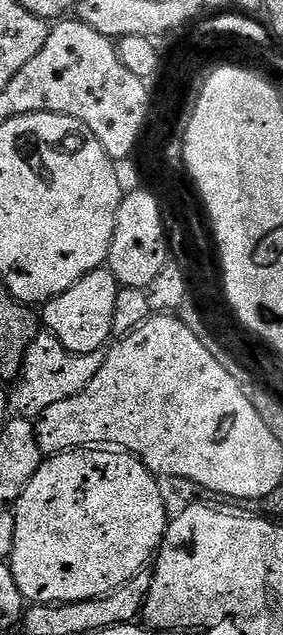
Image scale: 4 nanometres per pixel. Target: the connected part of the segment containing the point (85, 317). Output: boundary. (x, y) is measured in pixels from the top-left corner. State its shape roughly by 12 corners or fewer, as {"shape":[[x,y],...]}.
{"shape":[[106,268],[42,303],[42,329],[74,354],[113,338],[119,281]]}

